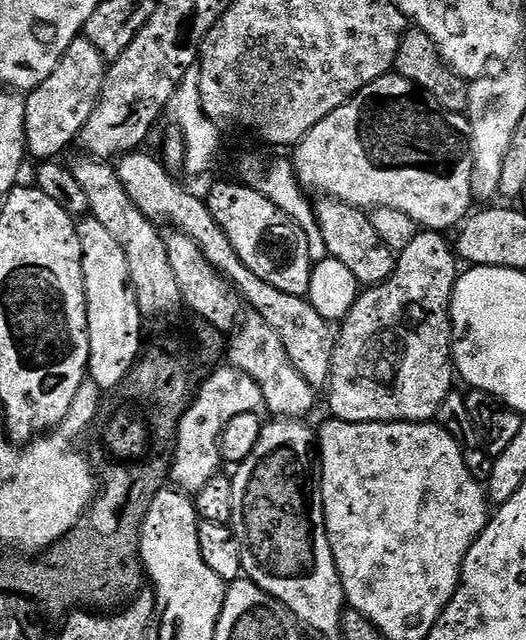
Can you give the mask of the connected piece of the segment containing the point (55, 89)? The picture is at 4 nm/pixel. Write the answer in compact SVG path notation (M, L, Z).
M78 38L71 42L51 78L25 96L25 146L34 161L56 161L60 157L57 155L80 137L83 126L87 126L87 118L91 118L99 102L106 75L105 56L99 54L89 40Z

